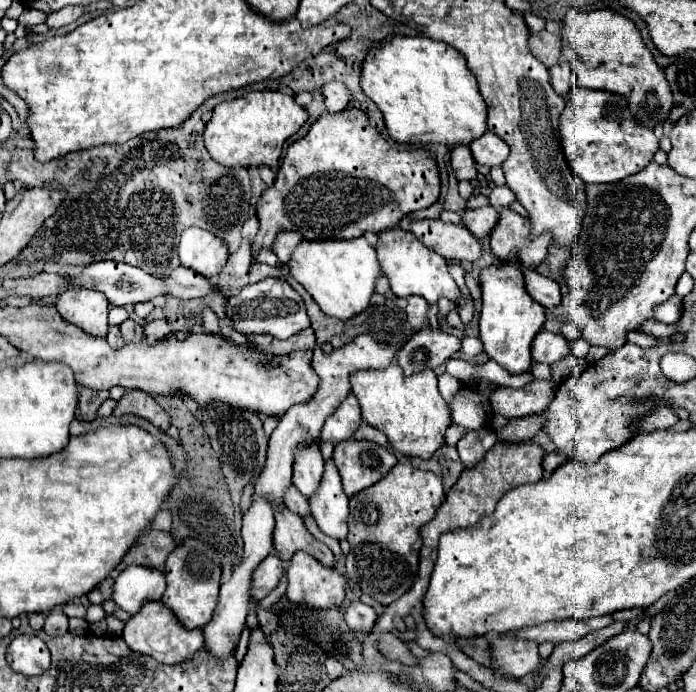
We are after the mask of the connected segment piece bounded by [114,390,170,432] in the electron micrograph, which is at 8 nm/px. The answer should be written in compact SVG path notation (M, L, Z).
M128 390L126 396L118 402L114 416L124 416L124 414L146 418L150 424L154 424L162 432L170 428L170 416L164 412L164 408L150 394L144 394L140 390Z

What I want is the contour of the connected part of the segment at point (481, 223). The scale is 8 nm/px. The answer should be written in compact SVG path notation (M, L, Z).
M484 206L484 208L476 208L470 210L466 208L462 212L462 224L464 228L468 228L476 238L484 238L492 232L492 228L498 222L498 210L492 206Z

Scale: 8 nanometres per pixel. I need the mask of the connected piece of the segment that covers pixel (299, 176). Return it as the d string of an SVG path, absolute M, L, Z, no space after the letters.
M356 108L342 110L338 114L320 116L308 134L296 140L278 170L274 186L266 188L256 204L260 218L260 230L252 240L254 248L270 248L280 230L296 230L306 240L350 240L364 232L384 232L420 208L432 206L440 196L440 176L436 162L426 150L398 150L392 148L382 134L370 124L366 114Z

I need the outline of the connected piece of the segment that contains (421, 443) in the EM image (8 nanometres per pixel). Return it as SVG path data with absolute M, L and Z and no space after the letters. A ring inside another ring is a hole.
M390 364L386 370L364 370L350 378L352 394L362 408L362 420L382 430L388 436L390 446L410 458L428 460L444 444L444 432L452 424L450 408L438 392L438 378L428 368L424 372L404 376L398 364Z

